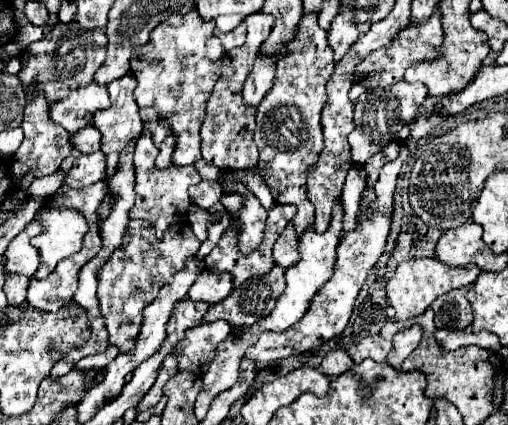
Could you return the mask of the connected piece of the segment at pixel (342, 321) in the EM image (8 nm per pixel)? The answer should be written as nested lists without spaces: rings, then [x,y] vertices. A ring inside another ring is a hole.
[[[395,159],[391,163],[387,163],[381,173],[379,173],[379,181],[375,185],[375,193],[377,199],[371,203],[371,213],[369,215],[359,215],[359,225],[355,231],[347,233],[337,249],[337,261],[335,261],[335,269],[331,279],[315,293],[315,297],[309,303],[307,313],[303,315],[301,321],[297,321],[295,325],[291,325],[289,329],[285,329],[283,333],[261,333],[259,341],[245,351],[245,359],[253,361],[257,369],[267,367],[269,363],[273,363],[273,359],[283,359],[289,355],[299,355],[303,351],[311,351],[317,349],[321,343],[337,337],[343,333],[343,329],[349,323],[349,317],[353,313],[353,305],[357,299],[357,293],[369,273],[369,269],[377,263],[377,259],[381,257],[385,243],[387,243],[387,235],[389,235],[389,225],[391,225],[391,213],[393,213],[393,193],[395,193],[395,181],[397,175],[401,171],[403,159]],[[273,339],[275,343],[279,341],[279,347],[275,357],[273,357]]]

